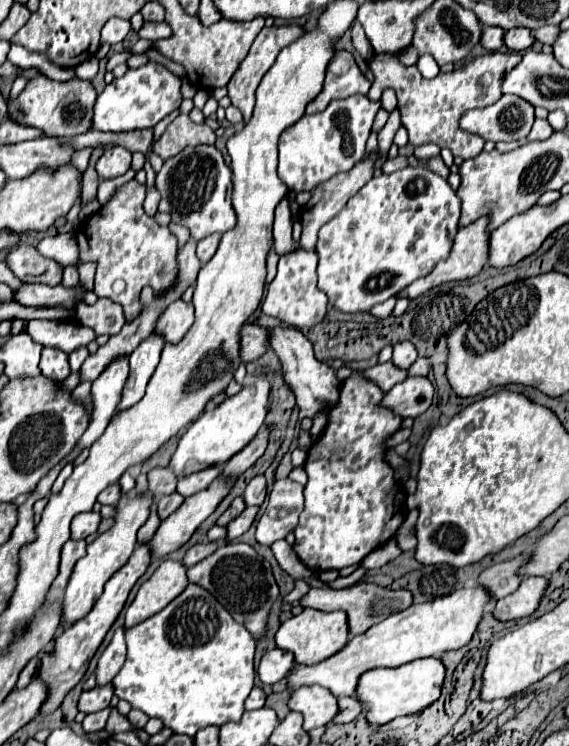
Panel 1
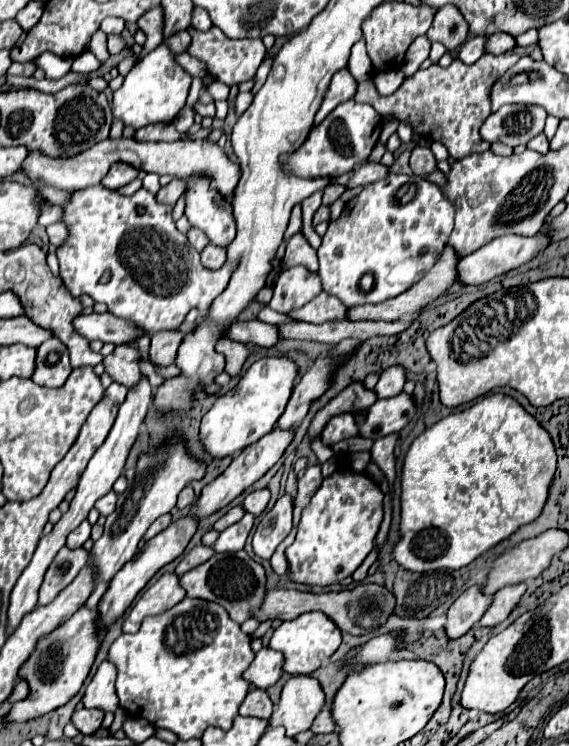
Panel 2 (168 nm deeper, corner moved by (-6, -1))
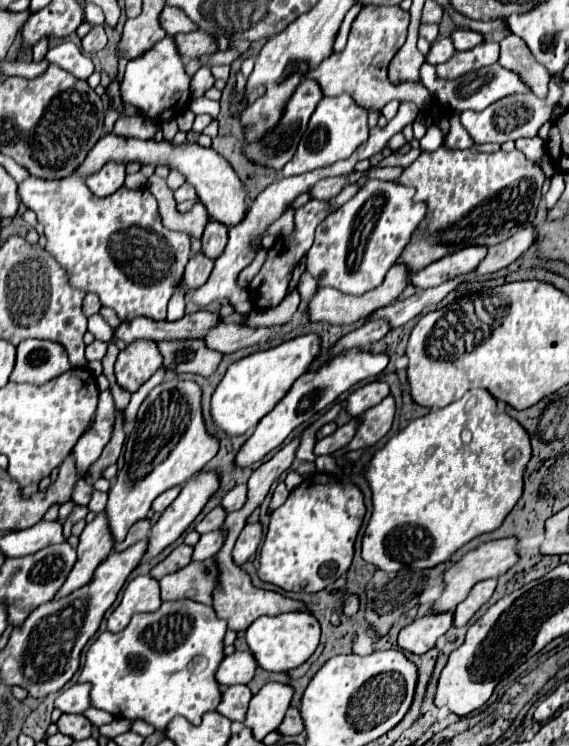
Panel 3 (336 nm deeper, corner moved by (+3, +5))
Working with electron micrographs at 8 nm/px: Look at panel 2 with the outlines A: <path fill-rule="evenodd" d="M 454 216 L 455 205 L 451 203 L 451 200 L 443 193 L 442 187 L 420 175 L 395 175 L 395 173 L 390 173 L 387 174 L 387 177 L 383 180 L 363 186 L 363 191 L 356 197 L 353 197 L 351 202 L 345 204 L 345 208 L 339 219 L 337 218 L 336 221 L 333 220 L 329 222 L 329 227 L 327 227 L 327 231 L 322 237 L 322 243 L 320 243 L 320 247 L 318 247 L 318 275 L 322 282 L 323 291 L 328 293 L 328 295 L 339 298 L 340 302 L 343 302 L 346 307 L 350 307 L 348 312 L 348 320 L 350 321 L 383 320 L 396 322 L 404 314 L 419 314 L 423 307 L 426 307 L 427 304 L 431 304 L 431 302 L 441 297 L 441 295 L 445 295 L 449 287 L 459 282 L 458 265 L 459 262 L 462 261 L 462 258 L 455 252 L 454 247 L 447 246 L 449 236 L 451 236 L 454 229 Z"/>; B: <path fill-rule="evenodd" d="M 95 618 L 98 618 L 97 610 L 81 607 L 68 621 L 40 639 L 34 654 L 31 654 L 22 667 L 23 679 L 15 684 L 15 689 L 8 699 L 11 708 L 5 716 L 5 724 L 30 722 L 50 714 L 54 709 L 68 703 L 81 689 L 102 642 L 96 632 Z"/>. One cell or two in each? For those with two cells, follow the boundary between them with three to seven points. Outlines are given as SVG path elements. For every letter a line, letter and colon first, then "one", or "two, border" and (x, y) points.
A: two, border (446, 245), (433, 266), (401, 294), (381, 302), (366, 302), (350, 307)
B: two, border (23, 679), (28, 683), (28, 693), (21, 700), (11, 704)

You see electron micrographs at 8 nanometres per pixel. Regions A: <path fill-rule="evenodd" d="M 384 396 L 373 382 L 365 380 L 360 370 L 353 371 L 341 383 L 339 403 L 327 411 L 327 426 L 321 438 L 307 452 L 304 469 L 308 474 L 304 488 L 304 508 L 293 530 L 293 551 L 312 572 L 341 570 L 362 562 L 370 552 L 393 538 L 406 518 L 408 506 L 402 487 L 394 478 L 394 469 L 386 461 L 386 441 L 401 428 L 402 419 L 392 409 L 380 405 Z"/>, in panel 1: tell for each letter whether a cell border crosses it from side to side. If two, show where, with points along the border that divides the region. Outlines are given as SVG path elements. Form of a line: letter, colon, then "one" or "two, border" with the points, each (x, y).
A: one

